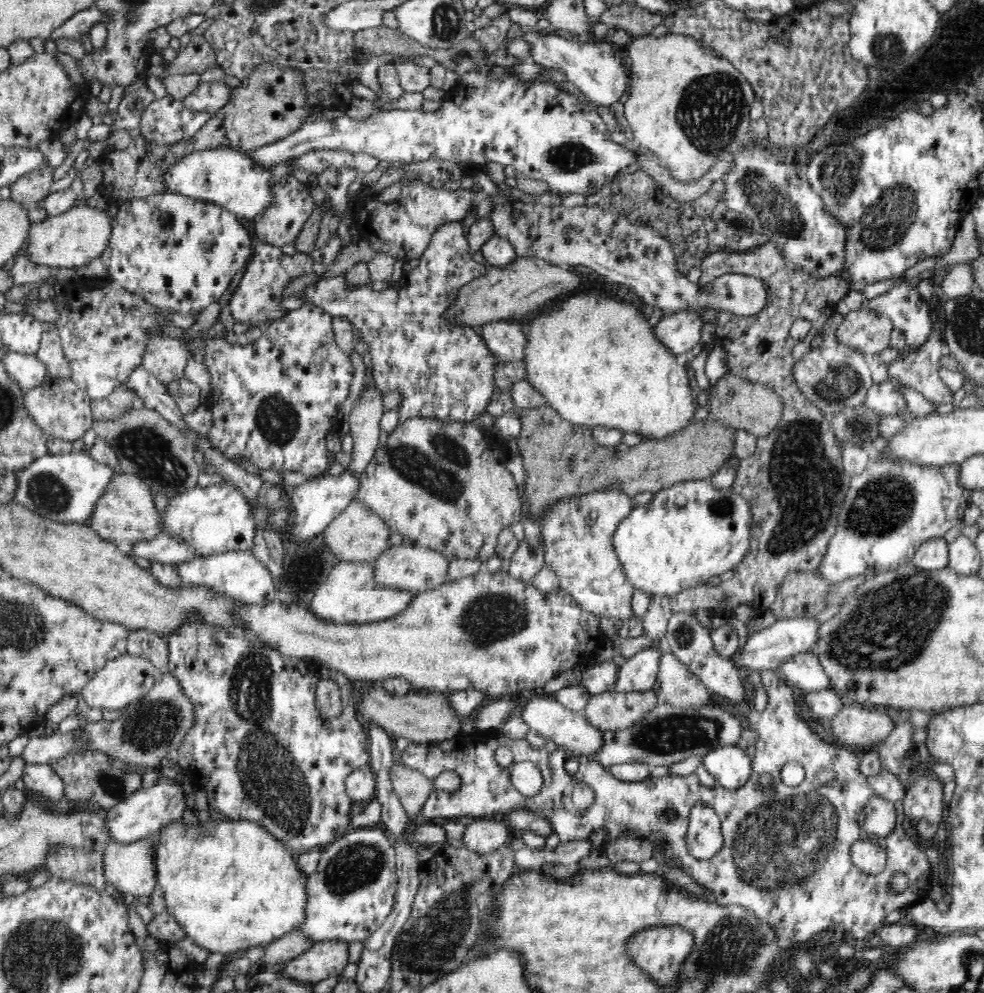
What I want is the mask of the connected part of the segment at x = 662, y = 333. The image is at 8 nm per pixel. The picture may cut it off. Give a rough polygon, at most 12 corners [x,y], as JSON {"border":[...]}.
{"border":[[697,310],[665,314],[652,331],[674,356],[698,344]]}

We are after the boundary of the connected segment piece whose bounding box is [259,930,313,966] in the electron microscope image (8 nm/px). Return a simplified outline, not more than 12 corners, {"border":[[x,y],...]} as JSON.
{"border":[[291,931],[264,946],[260,966],[285,964],[311,948]]}

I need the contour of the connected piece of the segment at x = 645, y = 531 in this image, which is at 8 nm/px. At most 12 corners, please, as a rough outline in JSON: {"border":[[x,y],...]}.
{"border":[[709,480],[632,507],[611,546],[635,589],[733,570],[750,507]]}

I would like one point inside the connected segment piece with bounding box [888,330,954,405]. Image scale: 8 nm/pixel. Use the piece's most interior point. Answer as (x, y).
(919, 371)

